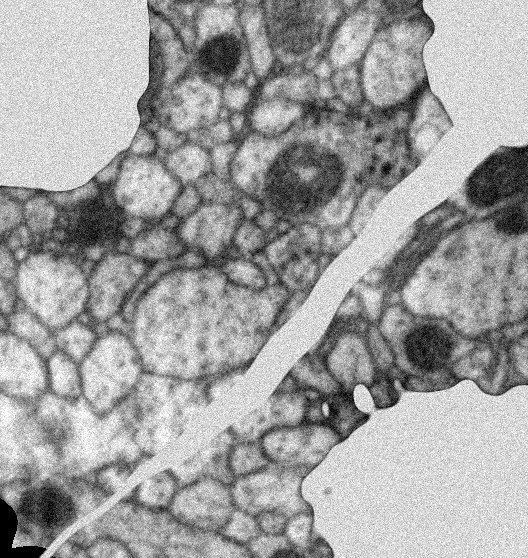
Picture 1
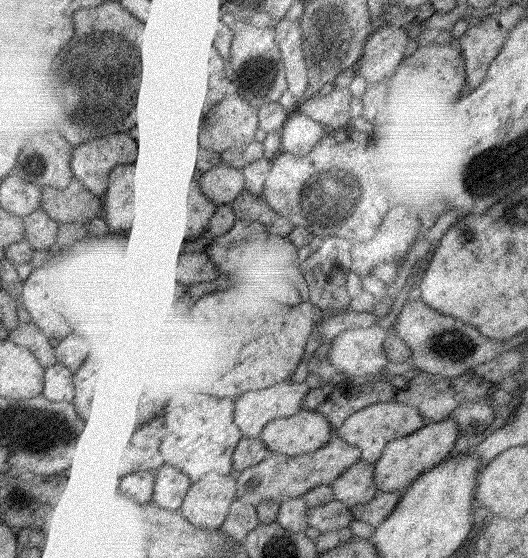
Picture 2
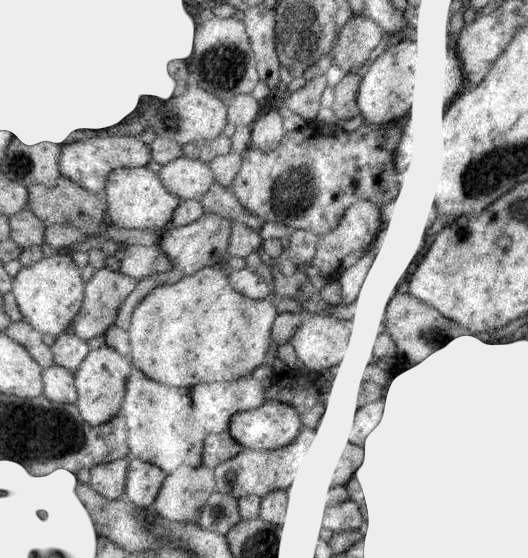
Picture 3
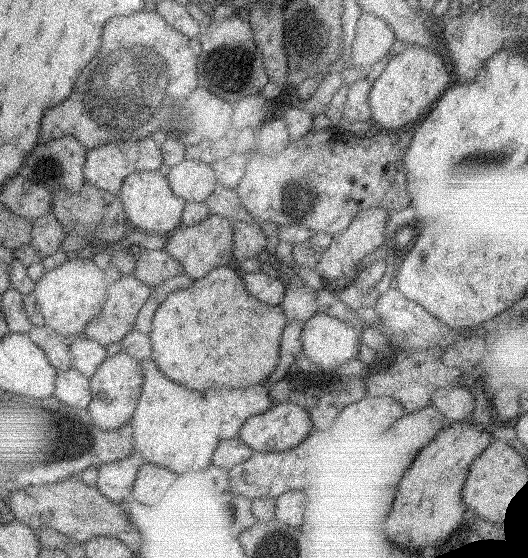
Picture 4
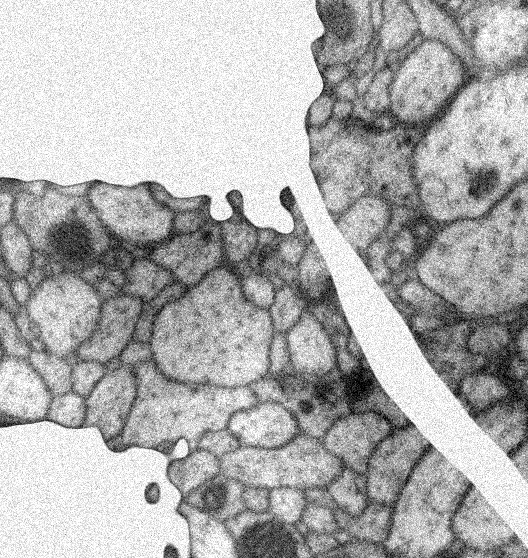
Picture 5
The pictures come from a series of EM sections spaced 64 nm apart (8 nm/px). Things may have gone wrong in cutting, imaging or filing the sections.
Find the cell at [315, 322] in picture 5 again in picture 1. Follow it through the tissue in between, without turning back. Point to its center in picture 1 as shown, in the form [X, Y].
[349, 361]

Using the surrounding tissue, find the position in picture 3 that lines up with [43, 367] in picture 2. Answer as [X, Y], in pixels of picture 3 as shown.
[41, 368]

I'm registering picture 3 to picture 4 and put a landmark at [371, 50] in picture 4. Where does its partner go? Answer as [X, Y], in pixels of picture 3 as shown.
[358, 47]

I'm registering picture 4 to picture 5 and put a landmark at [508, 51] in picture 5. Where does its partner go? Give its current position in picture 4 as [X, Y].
[495, 57]

